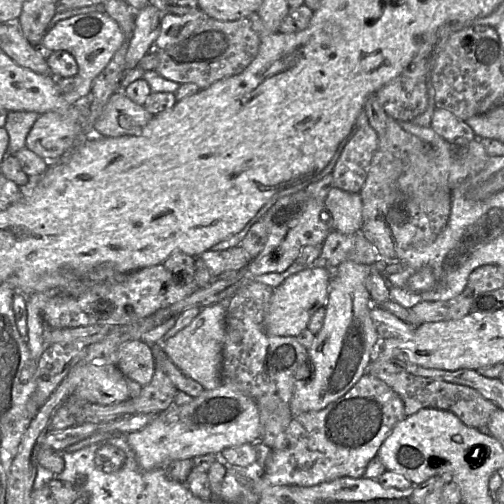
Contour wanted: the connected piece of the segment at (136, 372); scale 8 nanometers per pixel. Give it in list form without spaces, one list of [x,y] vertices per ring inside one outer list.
[[[141,340],[126,341],[118,347],[115,364],[127,380],[148,385],[155,372],[153,347]]]

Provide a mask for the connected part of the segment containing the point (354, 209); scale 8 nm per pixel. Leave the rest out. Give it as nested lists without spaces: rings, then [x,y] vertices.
[[[333,187],[323,202],[330,215],[333,230],[344,234],[361,230],[363,203],[360,193]]]

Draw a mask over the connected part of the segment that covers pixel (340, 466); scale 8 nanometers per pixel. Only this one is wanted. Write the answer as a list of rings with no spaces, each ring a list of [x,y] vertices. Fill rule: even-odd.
[[[367,373],[343,397],[324,409],[293,416],[287,429],[288,446],[282,450],[269,448],[269,455],[261,472],[267,482],[274,486],[308,487],[341,477],[361,478],[394,426],[405,417],[404,404],[399,395],[386,383]]]

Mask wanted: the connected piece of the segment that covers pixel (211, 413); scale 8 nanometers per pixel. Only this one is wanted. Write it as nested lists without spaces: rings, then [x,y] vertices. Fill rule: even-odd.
[[[222,383],[214,390],[204,390],[191,402],[172,404],[158,413],[148,425],[126,435],[141,469],[163,468],[177,460],[193,459],[203,454],[220,453],[228,447],[255,443],[260,439],[261,424],[256,402],[248,395]]]

